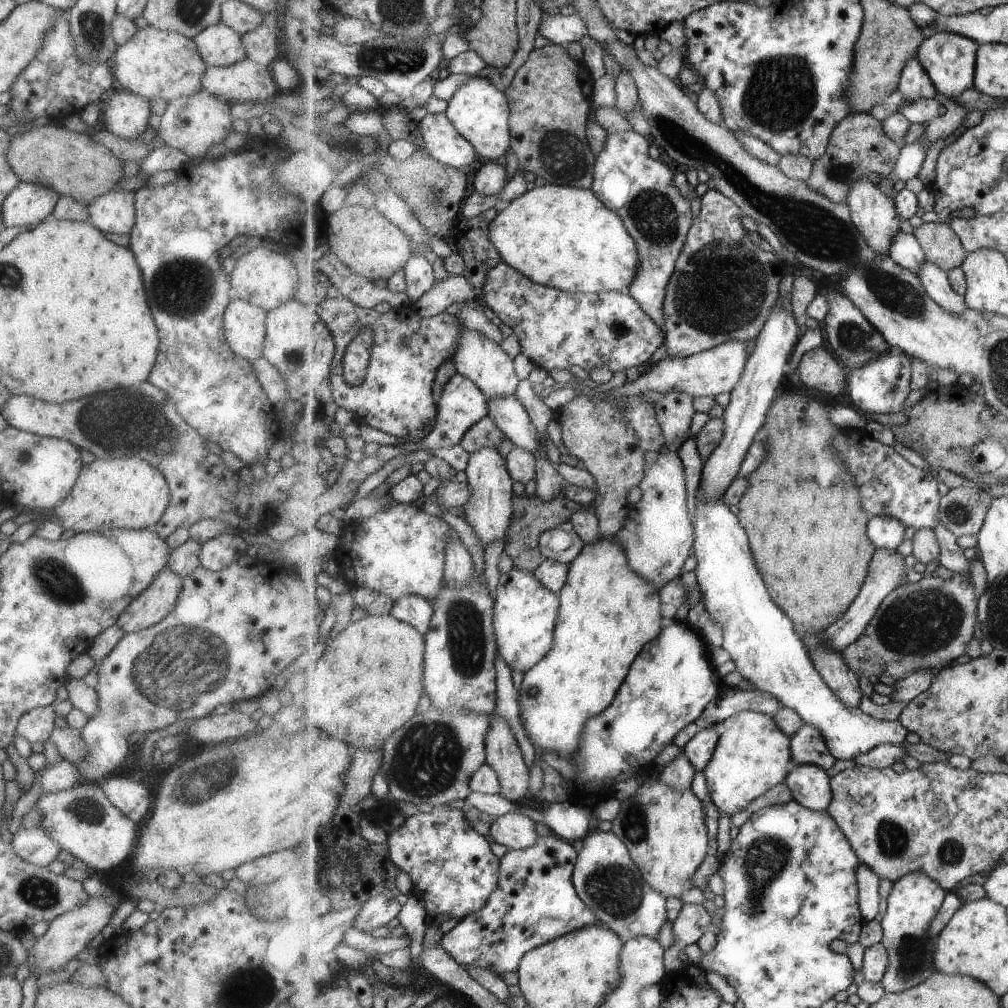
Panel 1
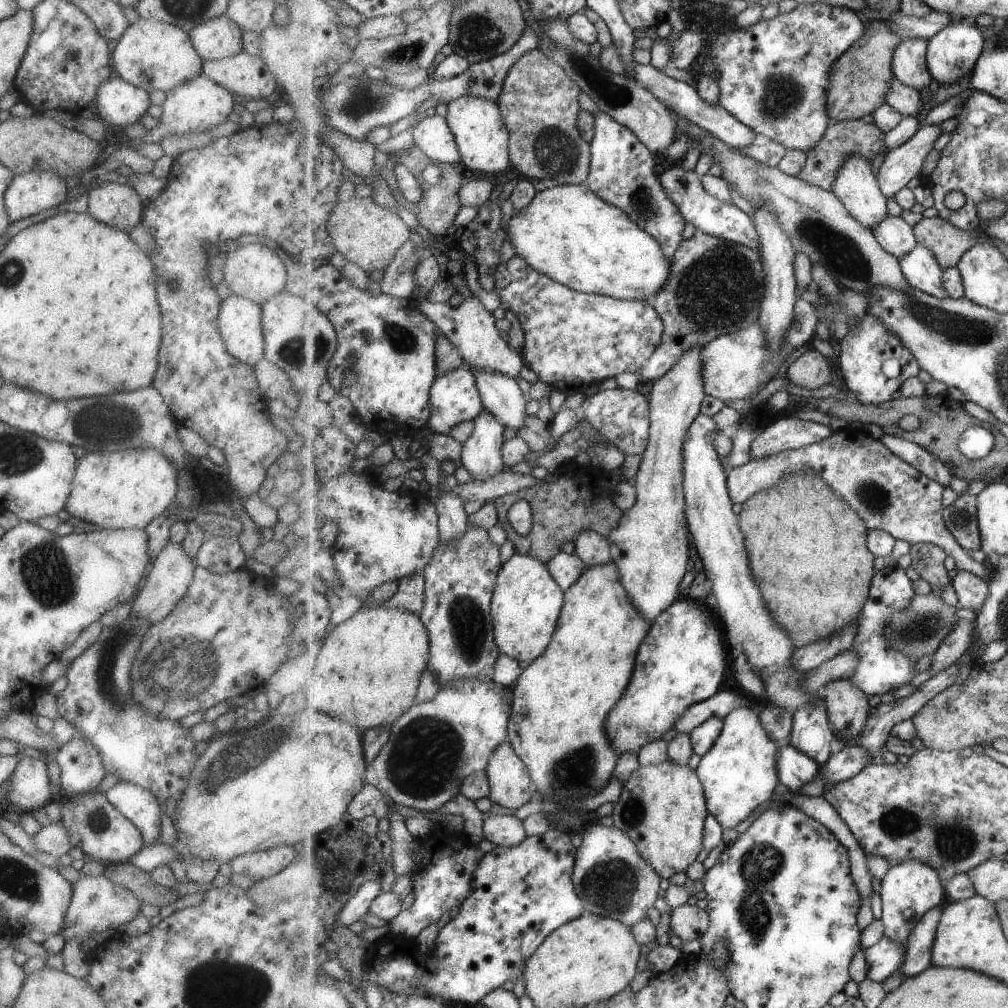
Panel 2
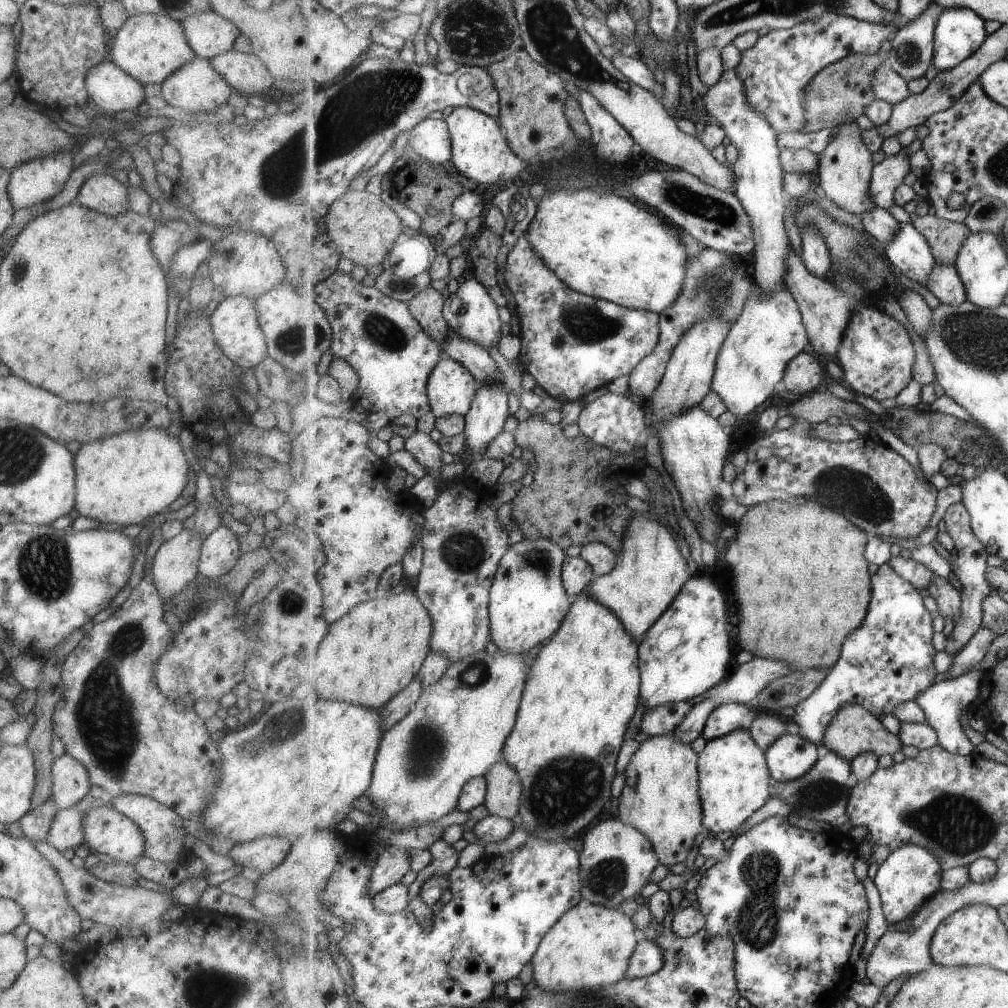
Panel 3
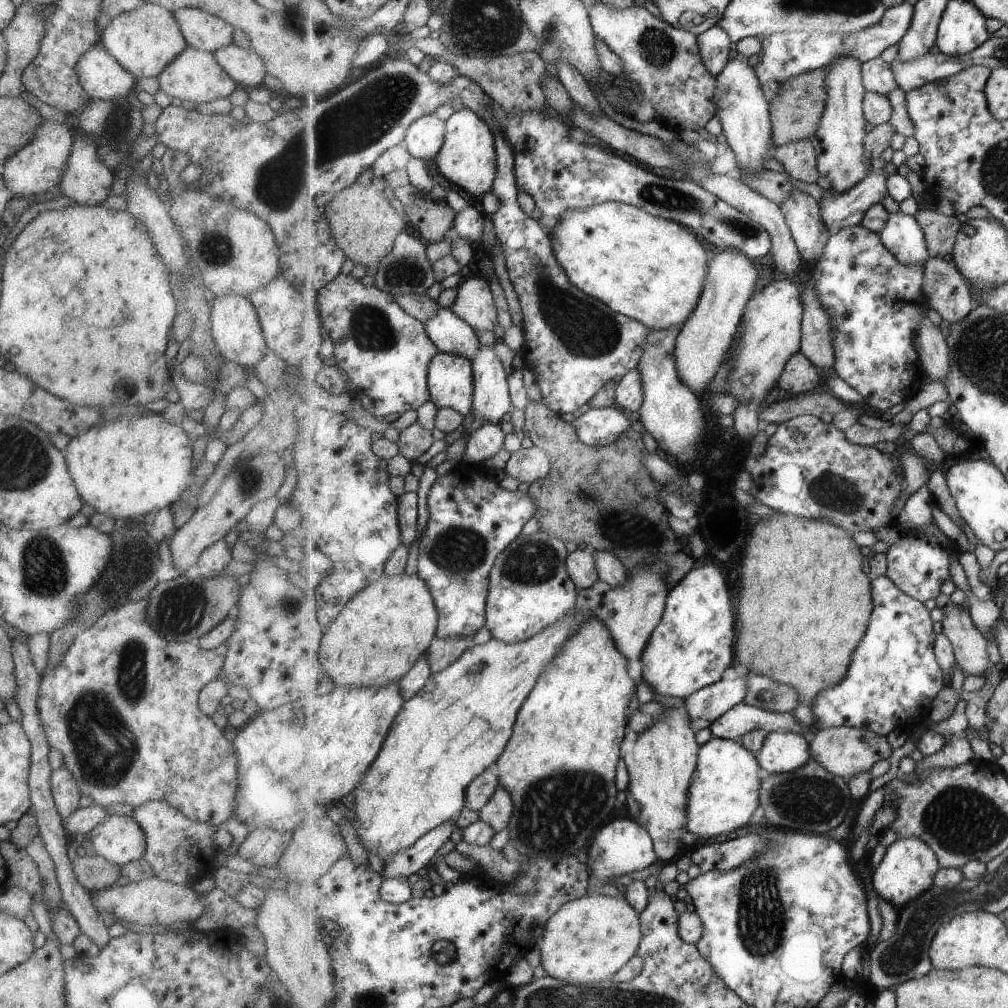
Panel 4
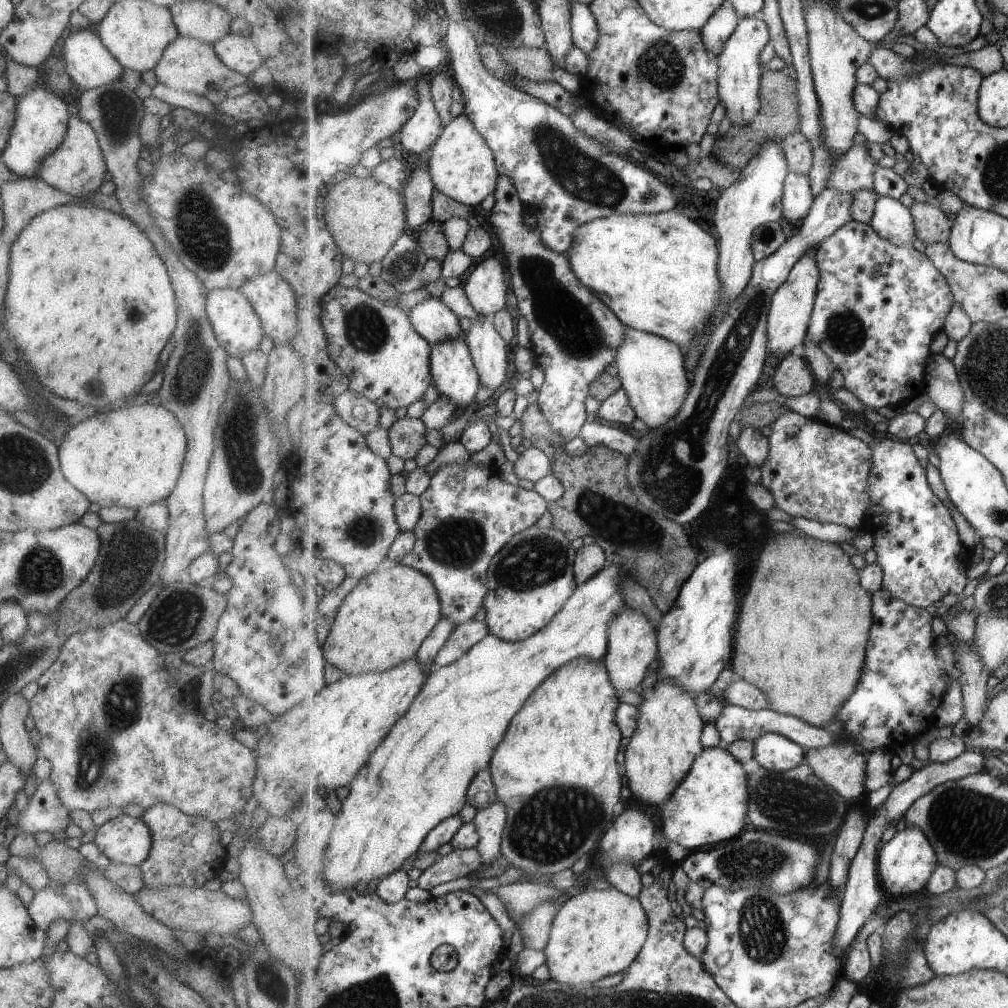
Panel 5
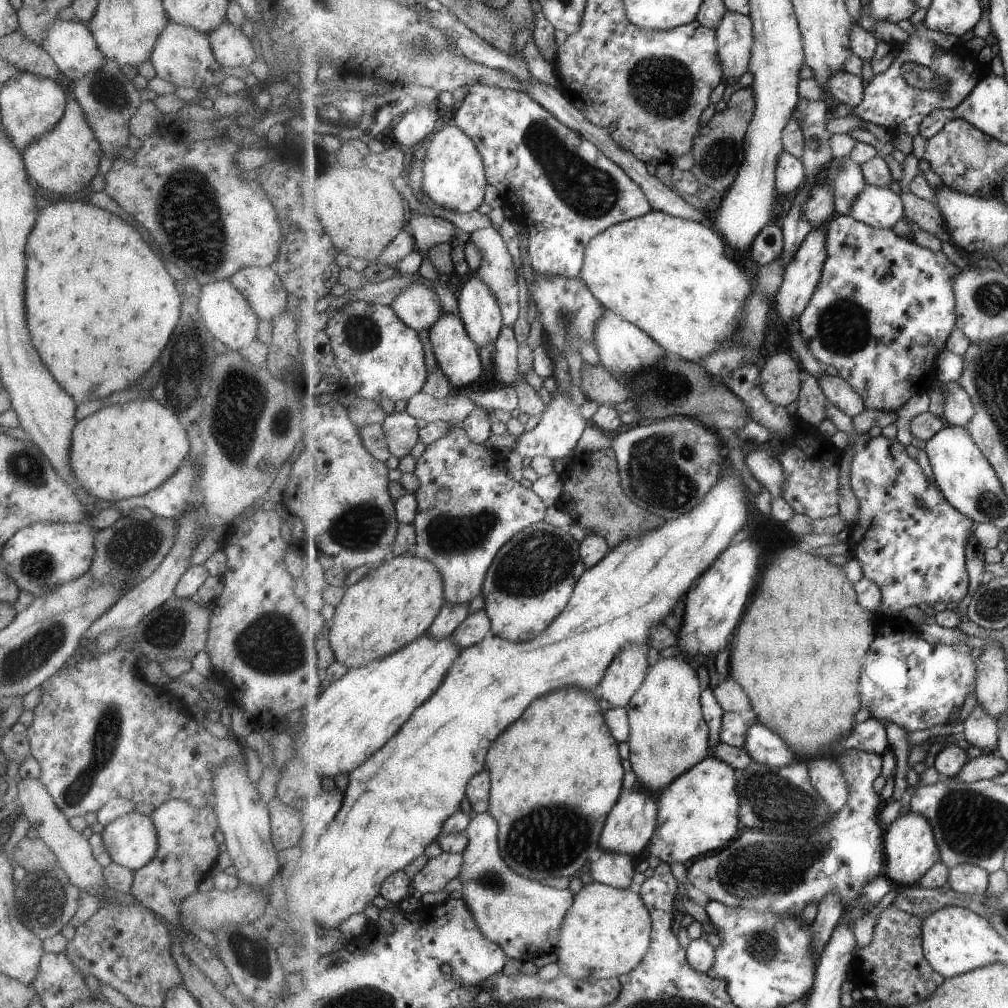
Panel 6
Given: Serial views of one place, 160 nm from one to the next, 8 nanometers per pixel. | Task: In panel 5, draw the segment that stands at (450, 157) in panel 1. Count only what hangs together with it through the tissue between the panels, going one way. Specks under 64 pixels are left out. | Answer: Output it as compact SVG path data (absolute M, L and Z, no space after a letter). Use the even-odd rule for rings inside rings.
M424 72L417 78L416 86L420 88L420 105L400 130L399 141L407 152L421 157L436 144L444 130L444 122L432 95L430 75Z

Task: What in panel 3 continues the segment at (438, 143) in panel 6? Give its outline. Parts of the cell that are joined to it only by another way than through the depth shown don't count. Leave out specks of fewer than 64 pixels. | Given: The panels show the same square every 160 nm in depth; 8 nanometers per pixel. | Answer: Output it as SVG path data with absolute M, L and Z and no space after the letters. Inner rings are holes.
M464 106L456 107L446 120L452 134L453 156L451 162L457 168L459 175L471 179L475 184L512 182L521 174L521 170L529 165L520 156L514 154L502 124L493 115L485 114L470 106Z

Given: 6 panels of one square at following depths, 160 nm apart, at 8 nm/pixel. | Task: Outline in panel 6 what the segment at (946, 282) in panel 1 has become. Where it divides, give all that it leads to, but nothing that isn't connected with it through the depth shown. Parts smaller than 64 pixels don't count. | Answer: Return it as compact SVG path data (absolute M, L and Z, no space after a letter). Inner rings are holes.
M869 184L856 197L849 215L878 229L895 228L899 220L907 218L901 195L897 196L889 186Z

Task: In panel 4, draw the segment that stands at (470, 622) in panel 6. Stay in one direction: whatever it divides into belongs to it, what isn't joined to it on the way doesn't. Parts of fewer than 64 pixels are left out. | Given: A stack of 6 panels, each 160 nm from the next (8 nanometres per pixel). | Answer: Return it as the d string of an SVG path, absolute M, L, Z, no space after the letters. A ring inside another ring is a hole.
M436 636L427 650L432 672L438 673L445 670L467 649L473 646L472 638L453 637L442 639Z

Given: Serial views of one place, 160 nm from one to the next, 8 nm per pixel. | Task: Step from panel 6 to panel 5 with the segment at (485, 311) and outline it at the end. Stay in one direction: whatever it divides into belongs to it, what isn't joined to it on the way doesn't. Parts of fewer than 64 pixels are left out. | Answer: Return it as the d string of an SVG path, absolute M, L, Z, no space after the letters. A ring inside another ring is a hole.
M481 315L479 321L473 321L472 327L466 332L466 341L472 350L479 374L481 375L482 386L494 389L497 395L499 386L505 384L507 378L507 366L509 366L508 343L501 336L500 331L494 325L494 315Z

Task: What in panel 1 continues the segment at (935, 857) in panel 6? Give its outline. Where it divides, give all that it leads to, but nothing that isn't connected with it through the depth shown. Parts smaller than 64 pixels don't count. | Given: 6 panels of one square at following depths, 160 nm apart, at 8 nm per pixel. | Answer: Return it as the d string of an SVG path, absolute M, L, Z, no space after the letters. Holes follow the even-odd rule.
M907 873L894 884L891 896L888 896L886 900L888 906L881 922L884 928L882 943L887 948L889 957L888 969L881 983L883 983L887 992L898 993L913 988L939 972L935 958L938 945L937 938L933 938L929 930L937 914L940 913L941 905L944 904L947 896L948 892L936 880L933 880L925 873Z

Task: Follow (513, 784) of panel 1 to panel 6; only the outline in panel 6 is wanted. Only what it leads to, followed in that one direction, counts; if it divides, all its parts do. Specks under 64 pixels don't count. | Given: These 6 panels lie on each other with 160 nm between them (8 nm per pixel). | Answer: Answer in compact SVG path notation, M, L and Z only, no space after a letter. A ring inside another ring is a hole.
M489 810L479 813L472 818L471 824L466 828L469 835L468 848L464 850L464 863L459 878L463 881L463 897L468 900L468 905L482 930L490 941L502 946L509 958L515 960L534 961L543 954L557 951L557 943L561 938L562 922L566 914L576 901L576 894L569 889L558 890L553 887L543 886L539 881L534 881L517 874L505 862L500 849L500 822Z

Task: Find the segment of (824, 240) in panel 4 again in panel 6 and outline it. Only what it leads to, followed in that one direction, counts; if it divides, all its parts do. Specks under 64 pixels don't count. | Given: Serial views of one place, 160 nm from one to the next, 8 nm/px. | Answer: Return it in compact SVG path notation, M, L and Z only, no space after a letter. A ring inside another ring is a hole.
M784 151L778 163L777 186L780 195L791 199L805 184L806 166L802 159Z

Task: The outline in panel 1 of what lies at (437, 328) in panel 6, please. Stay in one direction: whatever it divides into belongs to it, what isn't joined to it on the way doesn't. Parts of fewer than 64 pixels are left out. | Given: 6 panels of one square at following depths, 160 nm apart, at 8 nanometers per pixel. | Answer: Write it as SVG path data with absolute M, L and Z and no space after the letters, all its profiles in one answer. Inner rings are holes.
M457 373L445 385L441 400L437 403L438 415L435 428L422 441L418 442L421 449L435 450L449 448L462 442L469 429L482 418L490 414L488 398L485 393L464 374Z

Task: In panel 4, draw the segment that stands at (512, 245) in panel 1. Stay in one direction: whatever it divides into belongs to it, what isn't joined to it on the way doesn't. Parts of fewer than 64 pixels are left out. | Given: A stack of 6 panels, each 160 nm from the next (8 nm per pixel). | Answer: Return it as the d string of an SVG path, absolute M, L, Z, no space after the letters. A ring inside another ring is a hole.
M602 202L582 211L568 210L549 234L557 260L565 267L573 284L601 299L614 311L644 322L651 330L687 322L704 291L714 251L684 224L620 202Z

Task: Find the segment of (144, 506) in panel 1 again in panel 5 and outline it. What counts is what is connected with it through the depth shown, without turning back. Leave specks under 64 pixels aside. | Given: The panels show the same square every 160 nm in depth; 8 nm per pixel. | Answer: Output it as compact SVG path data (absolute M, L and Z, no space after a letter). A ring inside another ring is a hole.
M157 401L143 405L117 405L67 429L58 457L63 476L89 502L100 507L133 509L165 500L181 472L186 434L181 423Z

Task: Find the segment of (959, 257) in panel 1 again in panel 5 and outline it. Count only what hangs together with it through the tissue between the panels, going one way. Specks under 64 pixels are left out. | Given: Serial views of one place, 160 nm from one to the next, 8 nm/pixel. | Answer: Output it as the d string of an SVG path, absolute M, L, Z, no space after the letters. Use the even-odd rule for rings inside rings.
M914 202L910 208L916 222L916 238L925 246L933 243L949 243L954 218L930 202Z

